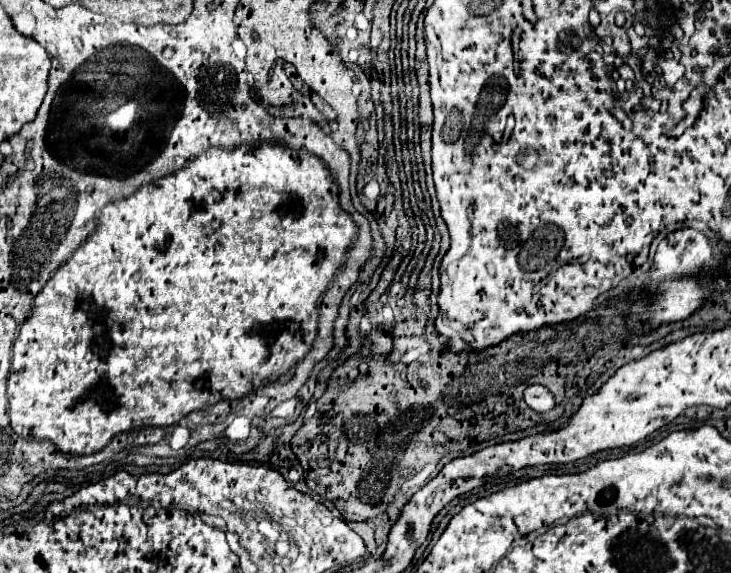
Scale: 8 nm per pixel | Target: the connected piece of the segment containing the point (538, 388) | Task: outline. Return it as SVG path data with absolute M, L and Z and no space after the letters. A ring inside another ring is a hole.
M533 384L525 390L525 402L535 412L549 412L555 406L553 394L541 384Z

